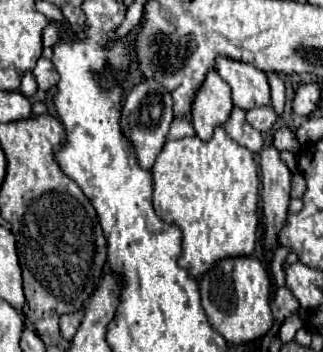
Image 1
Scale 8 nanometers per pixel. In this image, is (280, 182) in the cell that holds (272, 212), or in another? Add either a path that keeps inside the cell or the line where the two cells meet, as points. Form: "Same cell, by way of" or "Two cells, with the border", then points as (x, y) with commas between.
Same cell, by way of (273, 198)

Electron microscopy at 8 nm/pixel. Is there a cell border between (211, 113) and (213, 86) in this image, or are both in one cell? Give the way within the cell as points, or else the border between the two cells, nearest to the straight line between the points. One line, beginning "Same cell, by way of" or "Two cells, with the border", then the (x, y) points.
Same cell, by way of (212, 100)

